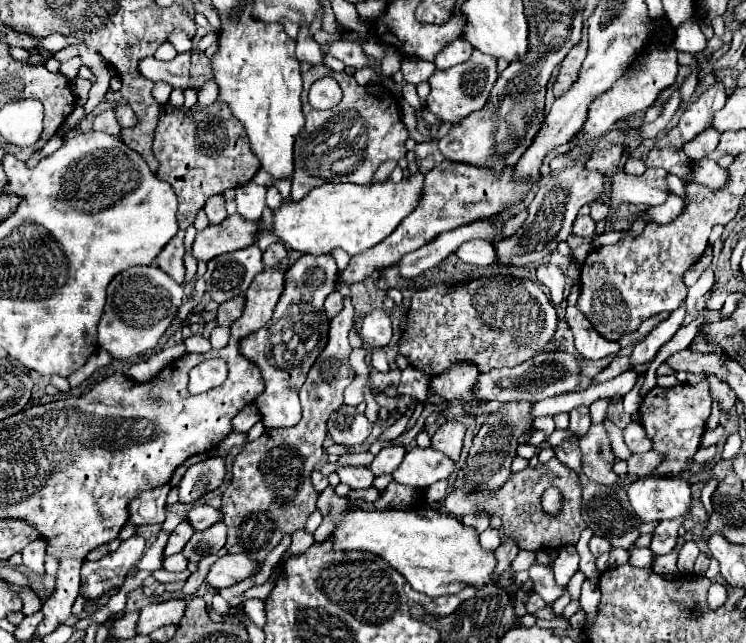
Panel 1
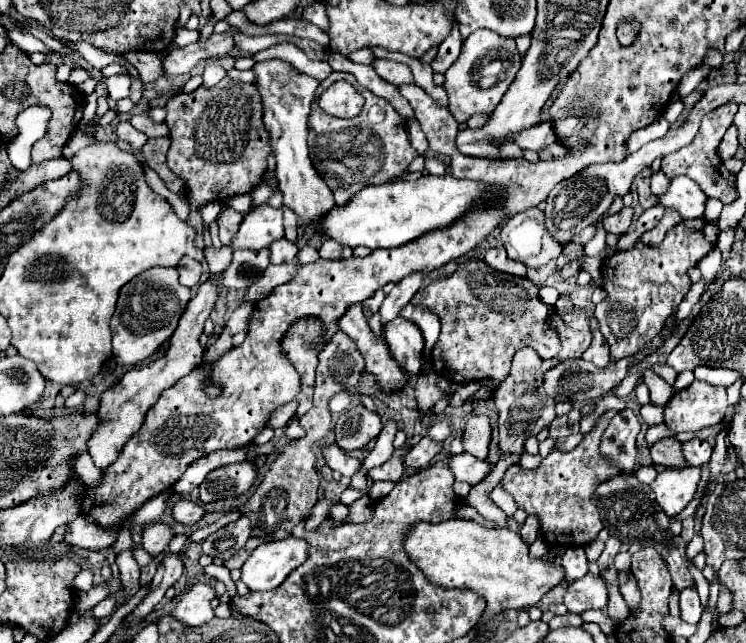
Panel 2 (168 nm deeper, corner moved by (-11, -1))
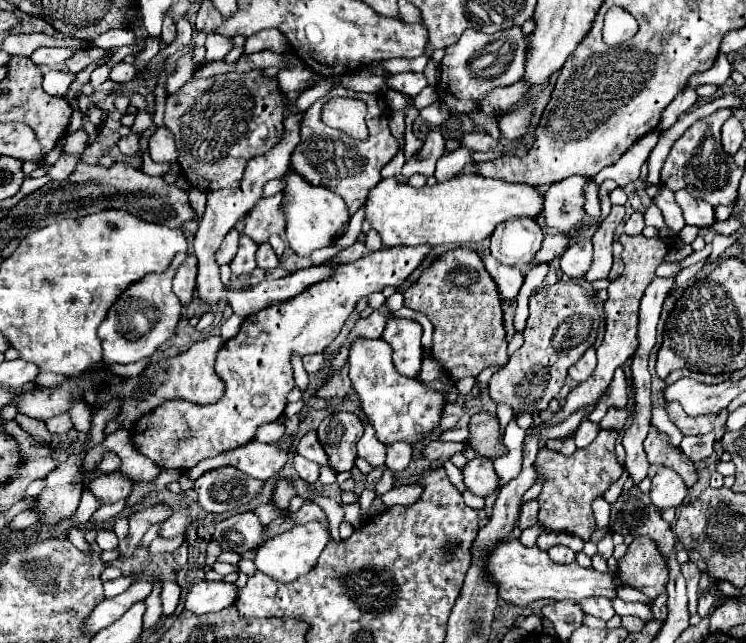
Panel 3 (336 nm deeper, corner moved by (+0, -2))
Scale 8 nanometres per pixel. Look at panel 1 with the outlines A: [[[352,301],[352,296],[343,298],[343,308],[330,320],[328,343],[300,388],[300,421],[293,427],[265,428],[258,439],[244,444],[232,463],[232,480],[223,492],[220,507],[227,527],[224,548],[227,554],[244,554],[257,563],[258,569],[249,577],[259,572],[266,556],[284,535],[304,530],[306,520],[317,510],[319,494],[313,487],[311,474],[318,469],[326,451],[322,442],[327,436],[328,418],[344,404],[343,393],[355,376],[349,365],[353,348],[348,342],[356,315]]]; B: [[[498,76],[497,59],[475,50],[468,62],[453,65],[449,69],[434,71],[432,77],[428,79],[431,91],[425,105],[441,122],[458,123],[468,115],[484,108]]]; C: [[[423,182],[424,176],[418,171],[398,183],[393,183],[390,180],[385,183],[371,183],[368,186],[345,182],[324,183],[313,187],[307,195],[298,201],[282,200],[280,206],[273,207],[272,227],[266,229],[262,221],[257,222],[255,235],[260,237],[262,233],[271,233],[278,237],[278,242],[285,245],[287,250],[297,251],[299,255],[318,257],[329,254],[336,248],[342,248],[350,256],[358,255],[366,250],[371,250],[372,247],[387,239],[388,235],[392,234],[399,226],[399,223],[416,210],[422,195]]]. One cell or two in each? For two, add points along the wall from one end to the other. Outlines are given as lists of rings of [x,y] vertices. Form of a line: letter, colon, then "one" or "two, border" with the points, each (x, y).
A: one
B: one
C: one

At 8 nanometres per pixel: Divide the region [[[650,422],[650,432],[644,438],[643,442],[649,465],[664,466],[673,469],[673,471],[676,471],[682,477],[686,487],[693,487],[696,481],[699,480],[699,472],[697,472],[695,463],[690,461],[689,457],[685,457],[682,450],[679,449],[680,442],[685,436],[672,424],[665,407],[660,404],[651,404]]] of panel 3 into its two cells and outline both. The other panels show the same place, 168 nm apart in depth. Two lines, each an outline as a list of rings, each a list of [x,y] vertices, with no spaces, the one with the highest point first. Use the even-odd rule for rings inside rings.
[[[651,404],[650,422],[651,428],[666,433],[670,437],[672,445],[680,446],[680,442],[685,436],[672,424],[665,407],[660,404]]]
[[[650,429],[644,438],[644,451],[649,465],[664,466],[676,471],[684,480],[686,487],[691,488],[699,480],[699,472],[695,463],[685,457],[679,447],[670,443],[670,437],[657,429]]]

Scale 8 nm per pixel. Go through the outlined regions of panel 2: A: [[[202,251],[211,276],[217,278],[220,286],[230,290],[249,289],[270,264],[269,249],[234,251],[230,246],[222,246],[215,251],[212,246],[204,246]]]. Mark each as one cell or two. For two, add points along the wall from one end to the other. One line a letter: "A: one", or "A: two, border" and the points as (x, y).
A: two, border (234, 251), (230, 264), (216, 277)

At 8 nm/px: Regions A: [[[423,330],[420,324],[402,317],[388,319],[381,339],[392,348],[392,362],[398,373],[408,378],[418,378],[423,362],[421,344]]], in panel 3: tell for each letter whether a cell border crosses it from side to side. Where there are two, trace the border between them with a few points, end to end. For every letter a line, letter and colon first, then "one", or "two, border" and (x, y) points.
A: one

